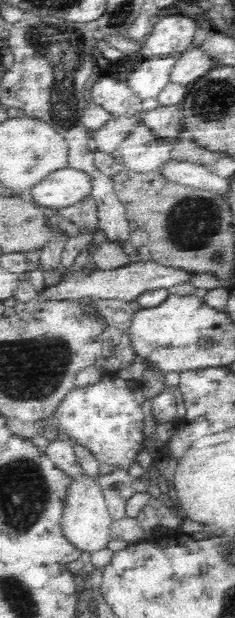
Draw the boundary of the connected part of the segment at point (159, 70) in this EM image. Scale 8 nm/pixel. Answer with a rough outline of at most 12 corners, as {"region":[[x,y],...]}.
{"region":[[176,57],[146,60],[122,81],[140,104],[167,86]]}

